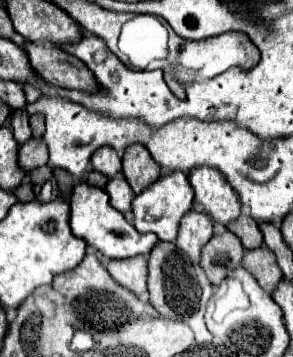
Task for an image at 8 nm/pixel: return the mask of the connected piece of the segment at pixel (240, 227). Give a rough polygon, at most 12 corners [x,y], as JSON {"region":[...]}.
{"region":[[245,213],[227,229],[245,249],[263,245],[263,233]]}

